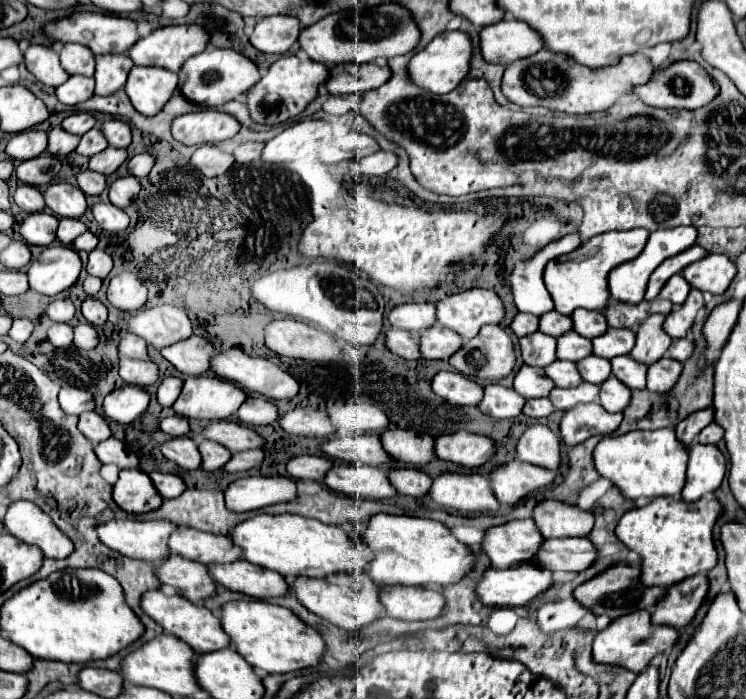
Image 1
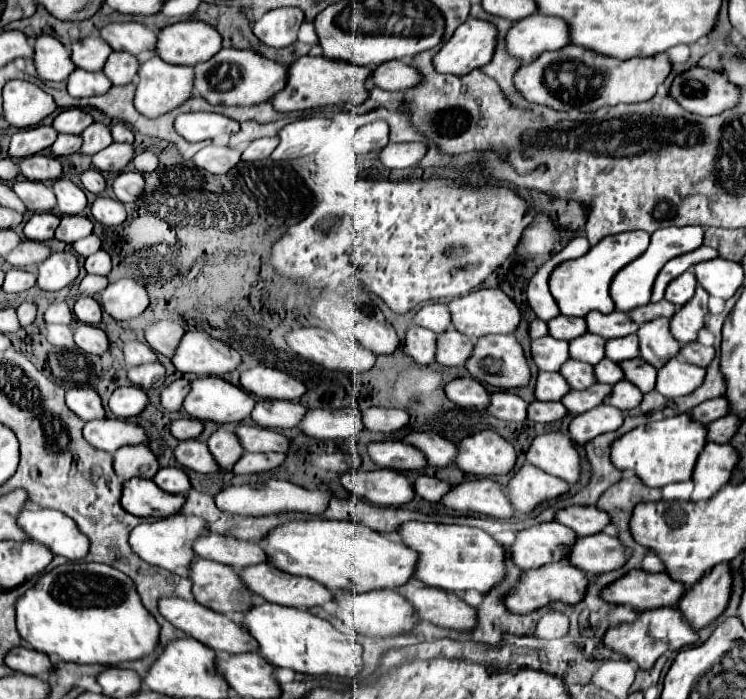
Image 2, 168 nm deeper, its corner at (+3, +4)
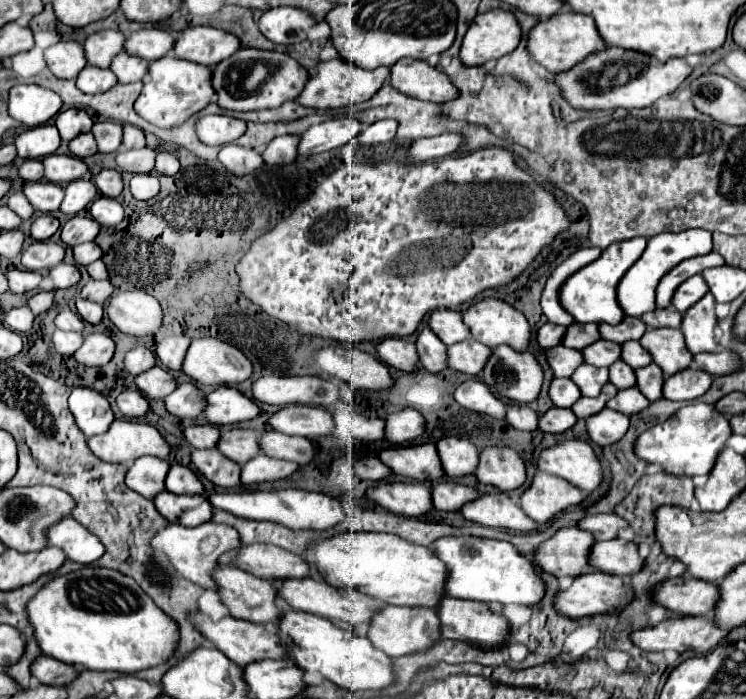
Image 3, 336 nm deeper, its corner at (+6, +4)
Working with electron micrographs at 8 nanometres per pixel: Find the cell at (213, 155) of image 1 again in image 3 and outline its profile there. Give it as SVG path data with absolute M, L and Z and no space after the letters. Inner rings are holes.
M225 145L219 153L219 161L235 175L247 175L253 173L257 169L261 169L265 165L263 157L247 147L239 147L239 145Z

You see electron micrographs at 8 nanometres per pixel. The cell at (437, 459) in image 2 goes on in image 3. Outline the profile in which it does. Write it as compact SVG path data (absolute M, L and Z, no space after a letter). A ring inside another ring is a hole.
M445 437L439 441L439 457L449 477L475 475L479 465L479 449L469 439Z

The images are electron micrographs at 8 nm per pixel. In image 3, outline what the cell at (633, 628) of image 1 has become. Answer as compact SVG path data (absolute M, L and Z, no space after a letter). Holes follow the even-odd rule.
M683 617L667 619L655 627L645 627L631 635L633 643L645 651L693 651L697 655L709 653L719 641L727 637L729 629L717 627L713 617Z

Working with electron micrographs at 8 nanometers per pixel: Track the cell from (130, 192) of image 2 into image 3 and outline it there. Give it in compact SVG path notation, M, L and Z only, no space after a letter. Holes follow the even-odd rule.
M155 173L135 175L131 179L131 193L135 199L151 199L159 193L159 177Z

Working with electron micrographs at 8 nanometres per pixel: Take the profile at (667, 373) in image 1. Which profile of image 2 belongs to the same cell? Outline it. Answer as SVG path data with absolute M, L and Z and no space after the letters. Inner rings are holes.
M678 357L670 359L664 367L658 369L656 391L668 399L676 399L692 393L704 379L704 369L692 363L680 361Z

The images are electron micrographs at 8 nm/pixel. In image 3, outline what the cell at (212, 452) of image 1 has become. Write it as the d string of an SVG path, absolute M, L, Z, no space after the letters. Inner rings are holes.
M223 429L217 449L231 461L245 465L259 453L259 435L253 429Z

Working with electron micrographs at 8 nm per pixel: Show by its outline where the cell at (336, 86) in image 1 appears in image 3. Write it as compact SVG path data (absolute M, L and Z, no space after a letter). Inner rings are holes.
M419 59L397 61L397 65L391 67L389 83L395 89L401 89L401 93L409 93L411 97L433 101L439 105L453 101L459 95L457 87L443 71Z

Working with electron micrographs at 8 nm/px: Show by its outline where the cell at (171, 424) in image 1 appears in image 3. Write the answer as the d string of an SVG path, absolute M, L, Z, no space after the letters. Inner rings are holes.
M191 425L185 429L185 439L195 449L215 449L221 439L221 431L215 425Z

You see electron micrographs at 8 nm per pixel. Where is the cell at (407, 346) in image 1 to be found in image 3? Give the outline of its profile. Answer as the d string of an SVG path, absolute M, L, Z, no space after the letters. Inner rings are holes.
M425 327L419 333L419 339L415 345L417 345L417 353L423 369L431 373L441 373L443 369L447 369L447 347L429 327Z

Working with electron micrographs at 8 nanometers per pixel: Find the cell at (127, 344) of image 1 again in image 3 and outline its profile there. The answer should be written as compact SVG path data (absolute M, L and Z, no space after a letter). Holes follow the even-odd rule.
M135 347L125 355L125 369L135 377L155 365L157 365L157 359L155 359L153 351L147 347Z

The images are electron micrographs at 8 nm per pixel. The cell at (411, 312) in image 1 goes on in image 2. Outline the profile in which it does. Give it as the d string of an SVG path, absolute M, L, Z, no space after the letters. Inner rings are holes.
M428 303L414 315L414 325L442 333L450 325L450 313L444 303Z

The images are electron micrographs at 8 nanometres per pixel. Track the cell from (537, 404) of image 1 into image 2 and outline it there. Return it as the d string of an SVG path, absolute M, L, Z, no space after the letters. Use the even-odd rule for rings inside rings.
M534 401L528 405L528 419L538 421L538 423L552 423L558 421L566 415L568 411L564 409L562 403L552 403L552 401Z

